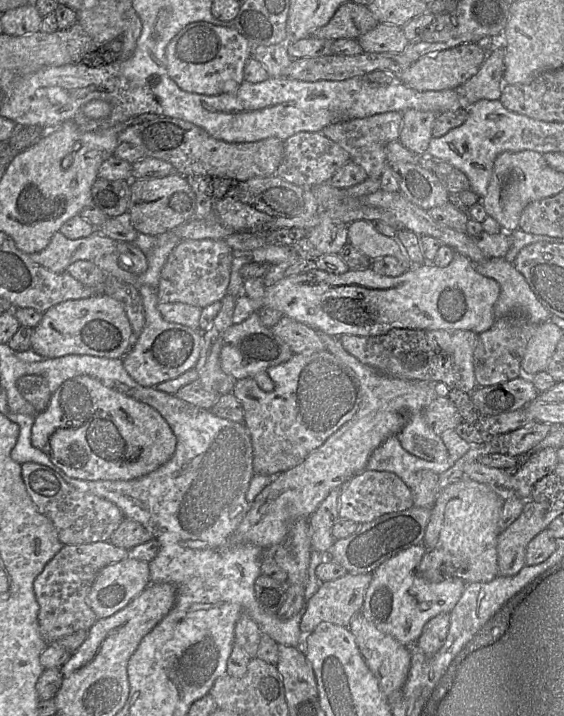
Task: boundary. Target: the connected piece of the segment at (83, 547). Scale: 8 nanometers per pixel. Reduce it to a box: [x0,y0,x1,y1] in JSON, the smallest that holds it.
[33,541,128,644]

